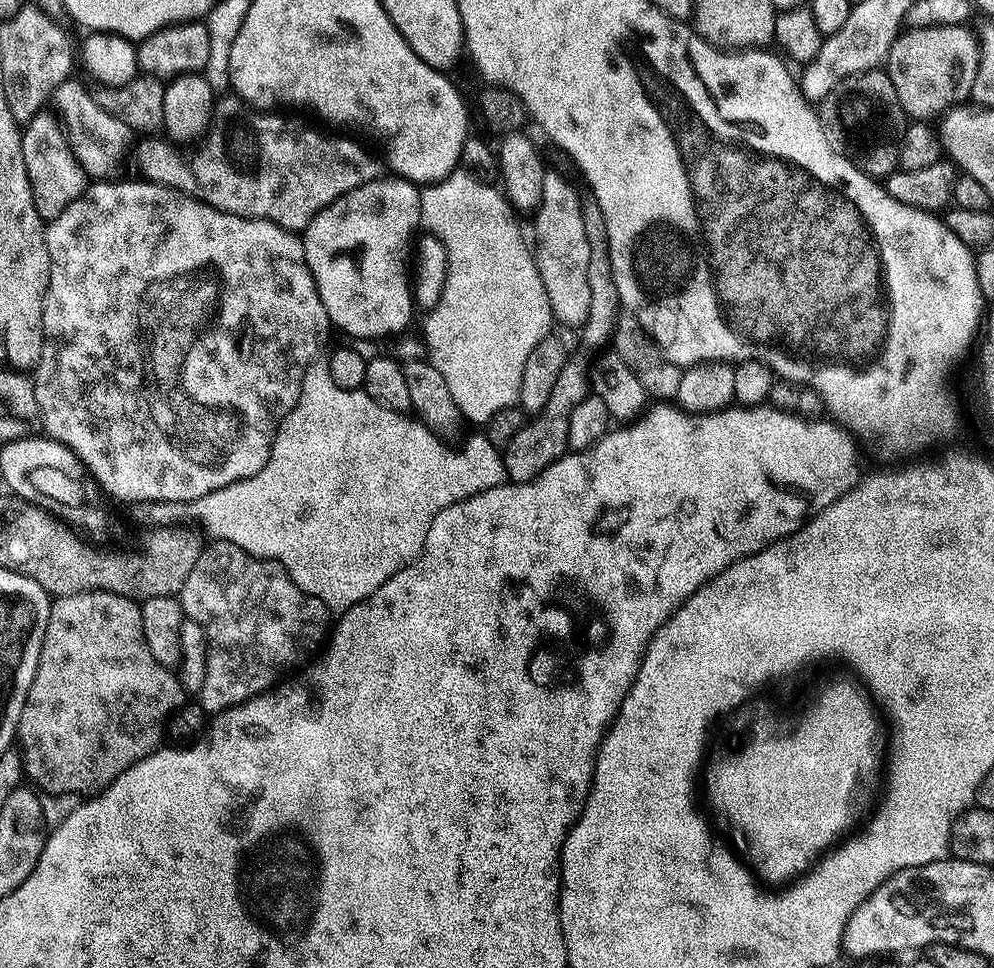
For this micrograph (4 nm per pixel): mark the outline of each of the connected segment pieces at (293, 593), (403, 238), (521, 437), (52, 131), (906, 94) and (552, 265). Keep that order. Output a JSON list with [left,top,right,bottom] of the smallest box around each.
[[178,538,330,714],[302,179,421,340],[502,355,590,484],[22,110,86,222],[886,24,978,122],[534,170,590,330]]

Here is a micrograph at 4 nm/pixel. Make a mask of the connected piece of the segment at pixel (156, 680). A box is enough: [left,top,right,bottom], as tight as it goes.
[16,592,185,798]

